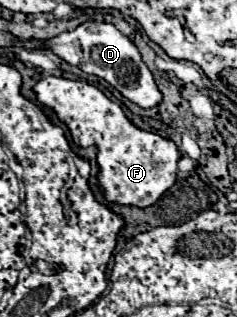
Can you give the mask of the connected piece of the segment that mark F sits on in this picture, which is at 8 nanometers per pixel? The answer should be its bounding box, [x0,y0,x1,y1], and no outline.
[33,76,181,208]

